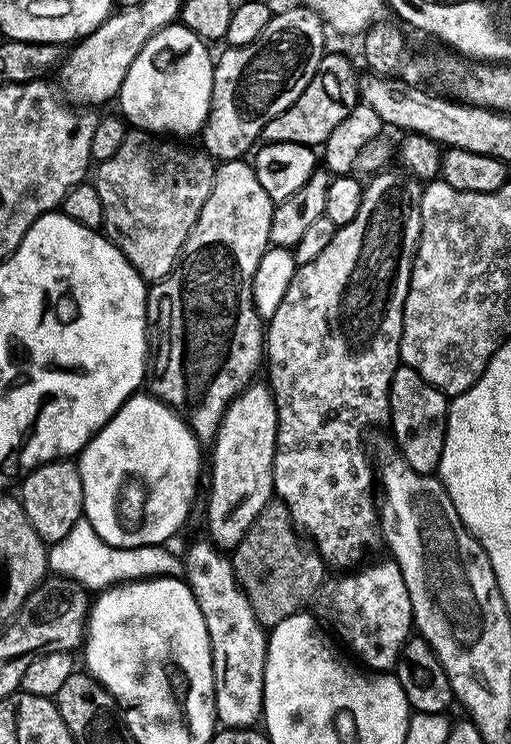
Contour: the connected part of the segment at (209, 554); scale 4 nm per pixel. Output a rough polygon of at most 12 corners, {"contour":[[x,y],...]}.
{"contour":[[211,539],[182,576],[210,634],[216,719],[264,711],[268,632]]}

